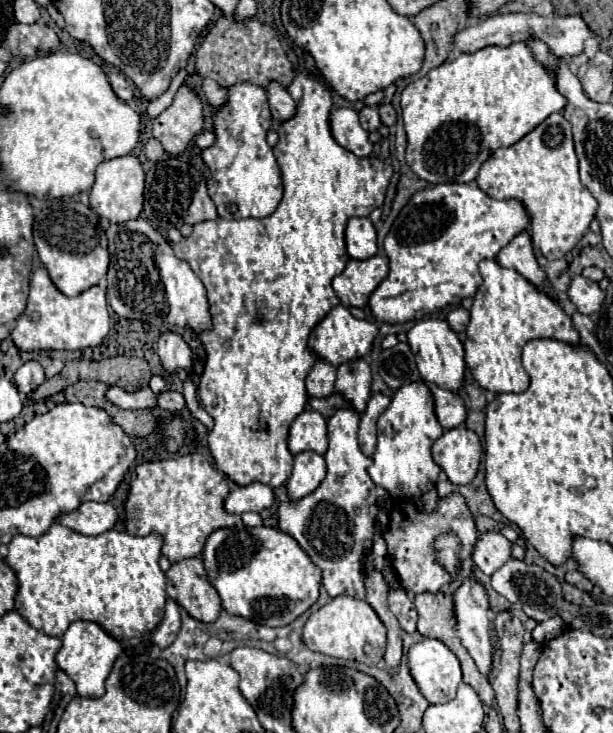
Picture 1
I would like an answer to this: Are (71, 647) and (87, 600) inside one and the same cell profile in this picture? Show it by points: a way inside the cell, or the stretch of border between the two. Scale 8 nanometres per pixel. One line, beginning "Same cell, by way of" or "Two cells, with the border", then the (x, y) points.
Two cells, with the border (61, 638), (74, 621), (84, 620), (97, 623), (110, 637), (124, 642)

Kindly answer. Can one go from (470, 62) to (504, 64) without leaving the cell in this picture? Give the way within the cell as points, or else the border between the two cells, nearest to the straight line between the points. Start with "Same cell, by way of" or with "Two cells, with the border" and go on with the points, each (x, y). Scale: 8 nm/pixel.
Same cell, by way of (487, 62)

